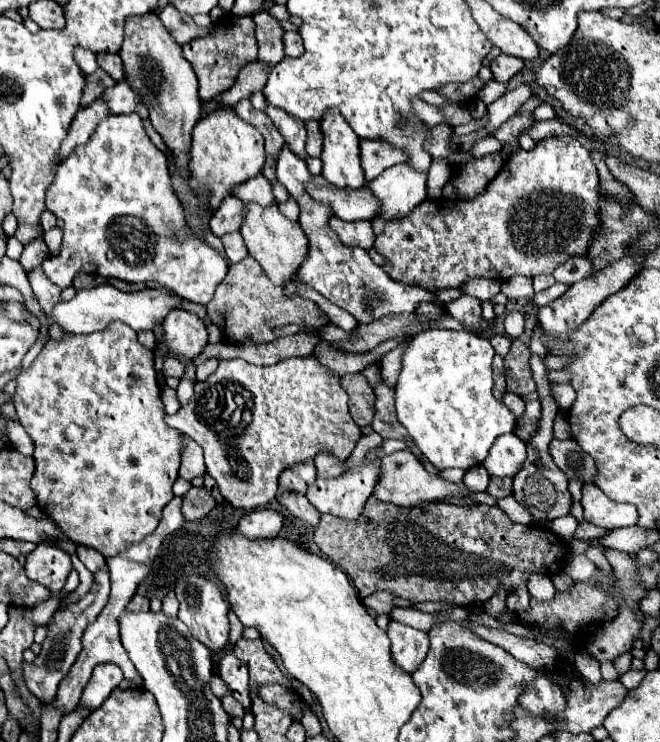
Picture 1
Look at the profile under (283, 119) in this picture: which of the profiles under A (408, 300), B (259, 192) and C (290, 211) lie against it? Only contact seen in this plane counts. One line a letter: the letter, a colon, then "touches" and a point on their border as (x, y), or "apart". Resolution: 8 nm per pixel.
A: touches (294, 152)
B: apart
C: apart

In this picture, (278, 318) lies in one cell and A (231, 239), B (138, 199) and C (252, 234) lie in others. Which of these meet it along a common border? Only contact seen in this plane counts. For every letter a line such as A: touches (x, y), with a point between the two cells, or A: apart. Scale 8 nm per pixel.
A: touches (238, 262)
B: touches (218, 285)
C: touches (264, 271)

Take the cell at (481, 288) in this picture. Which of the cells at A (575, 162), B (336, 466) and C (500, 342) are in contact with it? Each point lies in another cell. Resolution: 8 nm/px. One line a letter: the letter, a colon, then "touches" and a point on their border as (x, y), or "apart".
A: touches (482, 278)
B: apart
C: apart

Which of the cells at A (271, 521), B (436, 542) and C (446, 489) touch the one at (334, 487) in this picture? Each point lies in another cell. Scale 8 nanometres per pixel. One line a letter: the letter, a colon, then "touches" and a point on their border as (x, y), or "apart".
A: apart
B: touches (345, 518)
C: touches (377, 478)

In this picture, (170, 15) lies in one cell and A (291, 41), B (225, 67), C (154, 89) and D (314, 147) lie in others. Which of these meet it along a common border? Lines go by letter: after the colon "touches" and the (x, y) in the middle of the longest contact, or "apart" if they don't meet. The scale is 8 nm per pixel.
A: apart
B: touches (201, 36)
C: touches (168, 31)
D: apart

